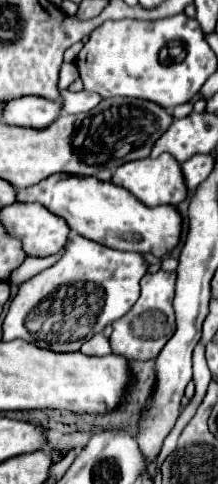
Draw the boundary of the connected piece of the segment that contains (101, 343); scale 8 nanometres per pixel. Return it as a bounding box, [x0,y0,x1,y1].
[81,333,111,355]

